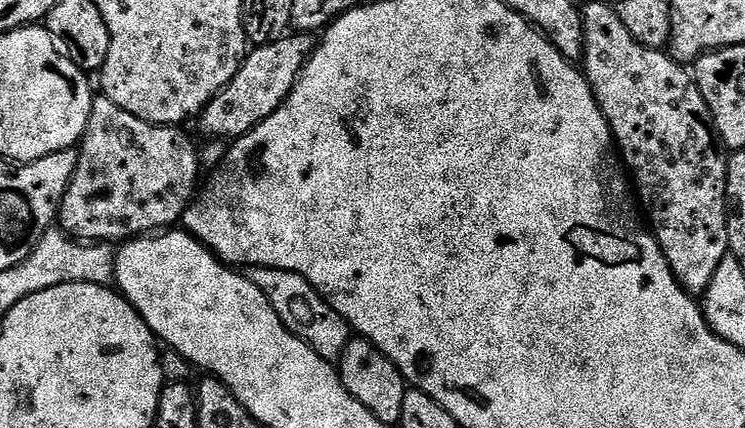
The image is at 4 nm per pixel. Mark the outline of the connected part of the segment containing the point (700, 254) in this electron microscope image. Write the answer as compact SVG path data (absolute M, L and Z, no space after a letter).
M588 4L583 5L582 15L584 17L584 54L582 57L582 71L588 77L588 84L592 87L594 98L606 118L606 122L612 131L612 139L619 155L622 157L622 164L630 173L631 183L634 185L635 195L646 213L646 220L649 220L650 231L656 237L658 246L674 274L674 278L679 282L680 287L693 298L703 297L704 292L710 286L710 278L714 278L714 270L718 270L718 262L729 255L728 250L728 156L722 147L717 134L716 127L712 125L712 115L698 90L693 73L685 65L672 59L667 51L655 52L638 42L622 26L622 18L618 18L615 7L608 4Z

